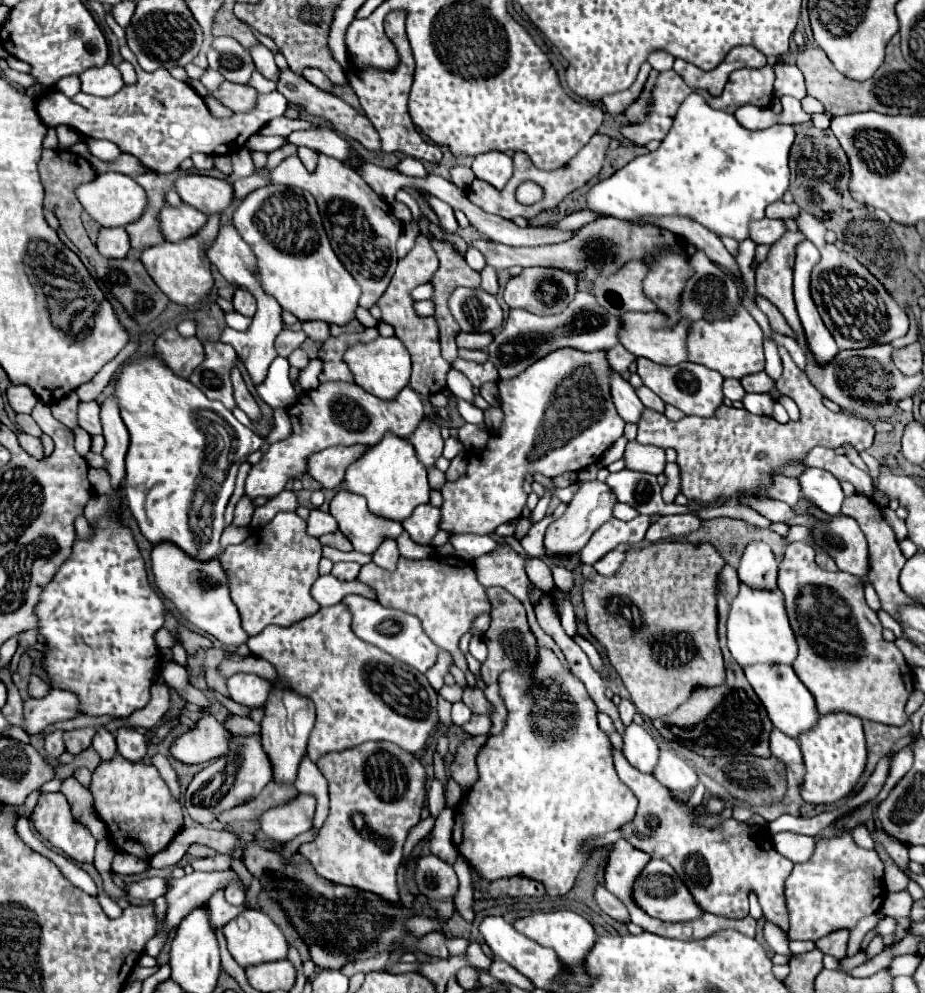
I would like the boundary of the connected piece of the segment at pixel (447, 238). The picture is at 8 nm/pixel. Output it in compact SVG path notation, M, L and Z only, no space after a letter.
M430 223L429 234L420 232L415 240L415 246L413 250L403 258L399 260L399 266L397 266L397 272L395 272L389 288L383 292L383 296L377 300L377 306L381 308L381 320L391 324L395 328L395 336L403 342L403 346L407 348L409 356L411 356L411 364L413 364L413 374L411 374L411 388L423 396L431 396L431 394L437 394L439 390L443 390L447 386L447 372L449 372L449 364L443 360L441 356L441 350L439 350L439 330L435 326L435 320L429 316L429 318L419 318L413 310L413 300L409 296L409 292L413 288L417 288L419 284L425 284L431 274L435 274L435 270L439 268L439 258L431 246L431 238L435 238L447 243L450 243L452 247L462 257L465 257L467 250L467 243L457 234L448 234L443 232L438 225Z

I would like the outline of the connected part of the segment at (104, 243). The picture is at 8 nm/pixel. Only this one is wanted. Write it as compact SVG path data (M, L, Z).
M101 228L97 250L105 258L123 258L129 252L129 236L125 228Z

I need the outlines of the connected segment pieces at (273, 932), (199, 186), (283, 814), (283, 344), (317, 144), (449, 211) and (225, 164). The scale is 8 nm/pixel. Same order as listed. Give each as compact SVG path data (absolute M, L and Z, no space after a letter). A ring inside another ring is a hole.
M245 910L241 912L235 920L223 926L223 934L227 940L227 948L235 962L239 966L253 966L253 964L263 964L263 962L277 962L287 958L287 942L283 932L277 928L277 924L261 910Z
M201 174L179 176L175 180L175 192L185 204L207 216L227 210L227 206L233 202L233 186L227 180Z
M299 794L291 802L277 804L263 812L259 824L261 832L277 842L289 842L295 836L311 830L315 814L315 798Z
M283 330L283 332L277 336L277 340L275 340L275 350L277 350L279 356L287 358L287 356L289 356L293 350L297 350L305 340L307 340L307 334L305 334L303 330L299 330L299 332Z
M311 126L309 130L299 130L299 132L293 132L291 136L287 136L287 140L295 146L307 146L315 152L323 152L327 156L333 156L333 158L339 158L339 160L345 160L351 152L351 144L337 136L337 132L329 126Z
M423 194L423 196L425 196L425 198L427 198L427 202L431 204L431 208L437 212L439 222L441 222L441 228L443 228L443 230L447 230L447 232L455 232L455 230L459 228L459 224L457 224L457 220L455 220L453 208L451 208L451 206L447 206L445 202L439 202L439 200L435 200L435 198L431 198L431 196L427 196L427 194Z
M229 154L214 156L214 166L226 176L233 174L232 161Z

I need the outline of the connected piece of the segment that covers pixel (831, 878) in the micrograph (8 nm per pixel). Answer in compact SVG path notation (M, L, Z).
M849 832L817 838L813 856L805 864L795 864L785 880L789 938L815 942L831 932L853 928L863 916L881 908L879 886L883 886L883 862L875 850L859 848Z

